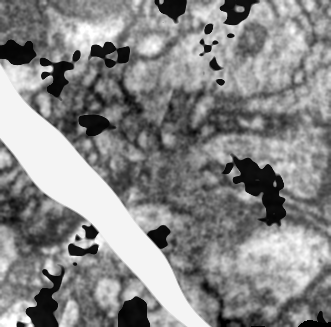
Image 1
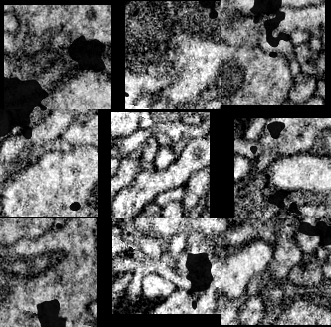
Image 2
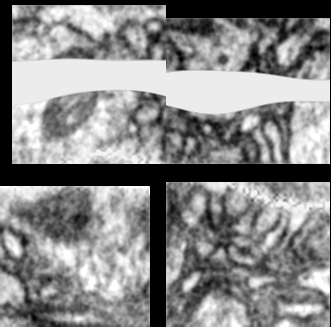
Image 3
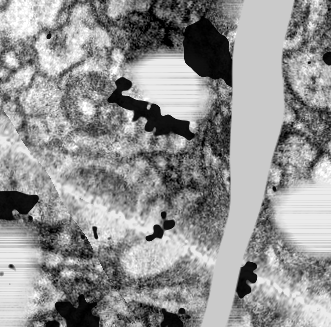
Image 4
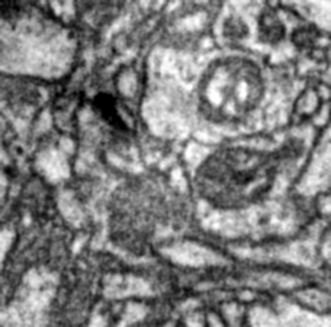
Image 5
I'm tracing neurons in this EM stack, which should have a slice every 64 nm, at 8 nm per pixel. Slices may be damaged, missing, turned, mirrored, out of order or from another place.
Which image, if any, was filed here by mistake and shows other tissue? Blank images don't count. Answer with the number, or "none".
none

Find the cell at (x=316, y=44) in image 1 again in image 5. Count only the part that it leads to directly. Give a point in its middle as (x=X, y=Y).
(x=310, y=103)

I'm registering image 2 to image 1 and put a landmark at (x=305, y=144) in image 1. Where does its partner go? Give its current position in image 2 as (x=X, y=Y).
(x=62, y=290)

